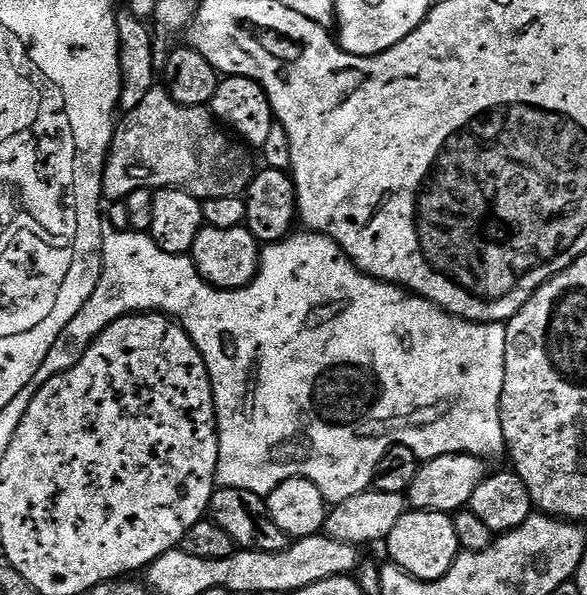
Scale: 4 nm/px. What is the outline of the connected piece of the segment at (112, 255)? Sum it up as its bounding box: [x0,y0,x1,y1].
[39,230,506,506]

